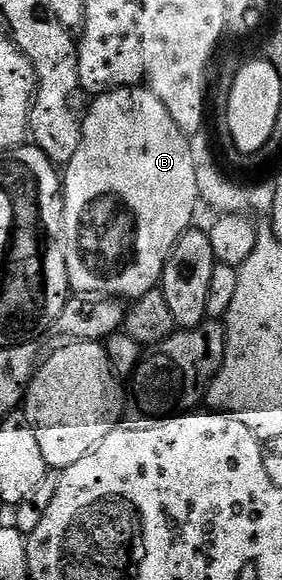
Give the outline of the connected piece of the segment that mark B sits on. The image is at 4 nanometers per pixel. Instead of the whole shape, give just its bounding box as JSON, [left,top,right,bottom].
[59,86,200,302]

